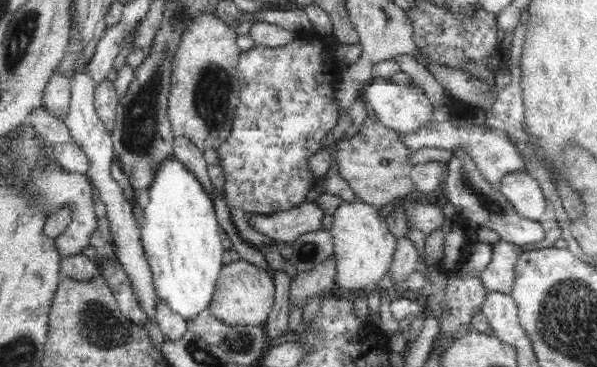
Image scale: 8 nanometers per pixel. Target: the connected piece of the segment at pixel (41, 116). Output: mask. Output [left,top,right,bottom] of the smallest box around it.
[28,107,77,146]

